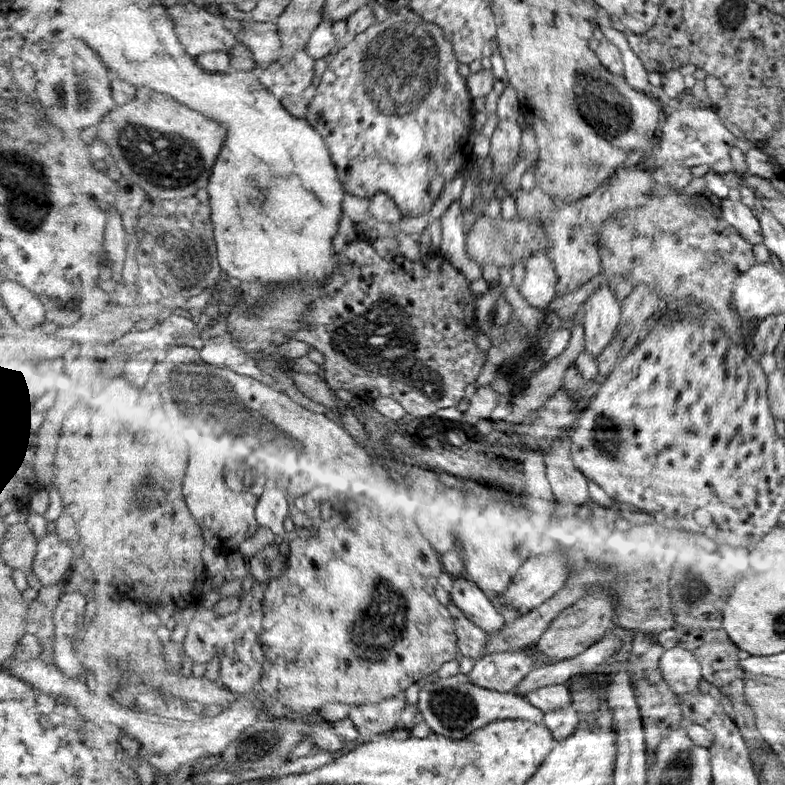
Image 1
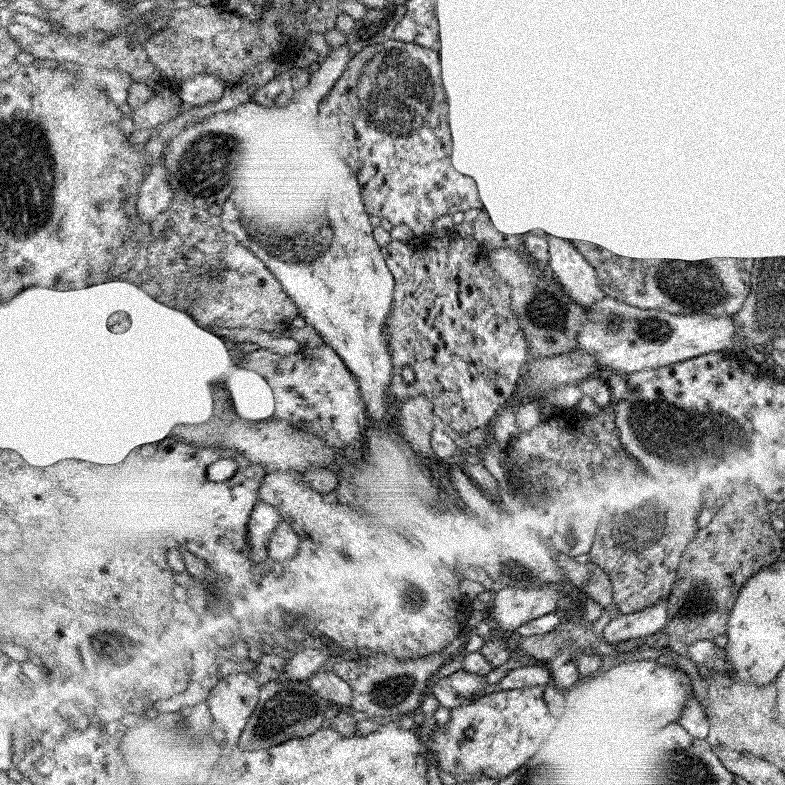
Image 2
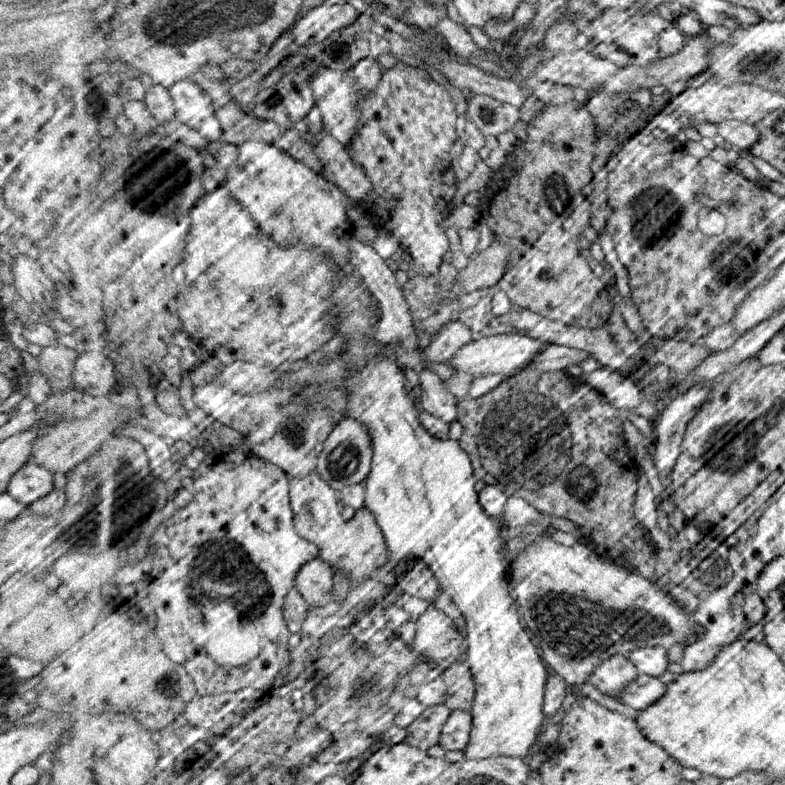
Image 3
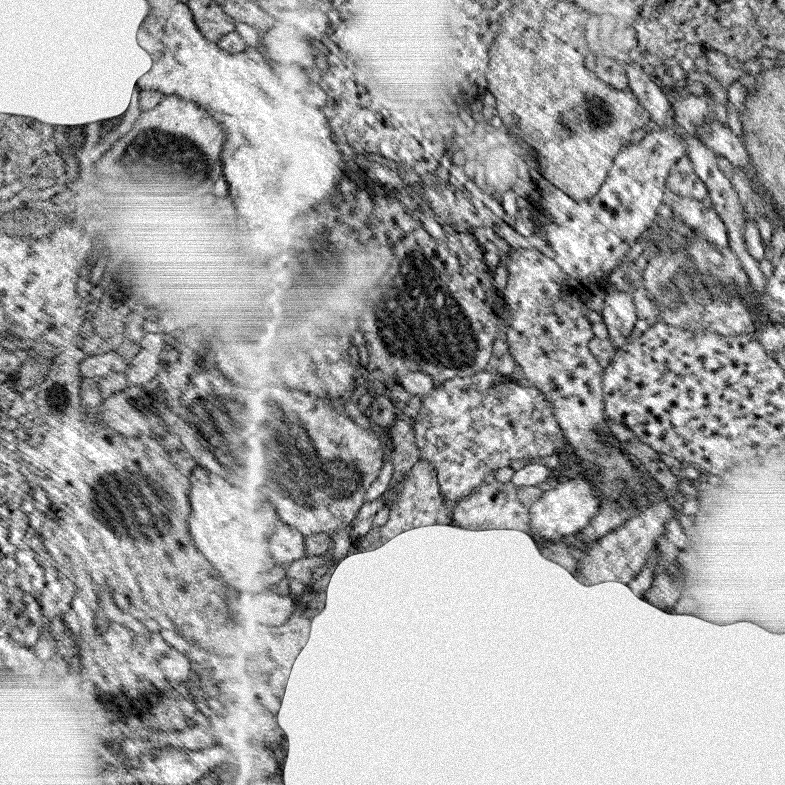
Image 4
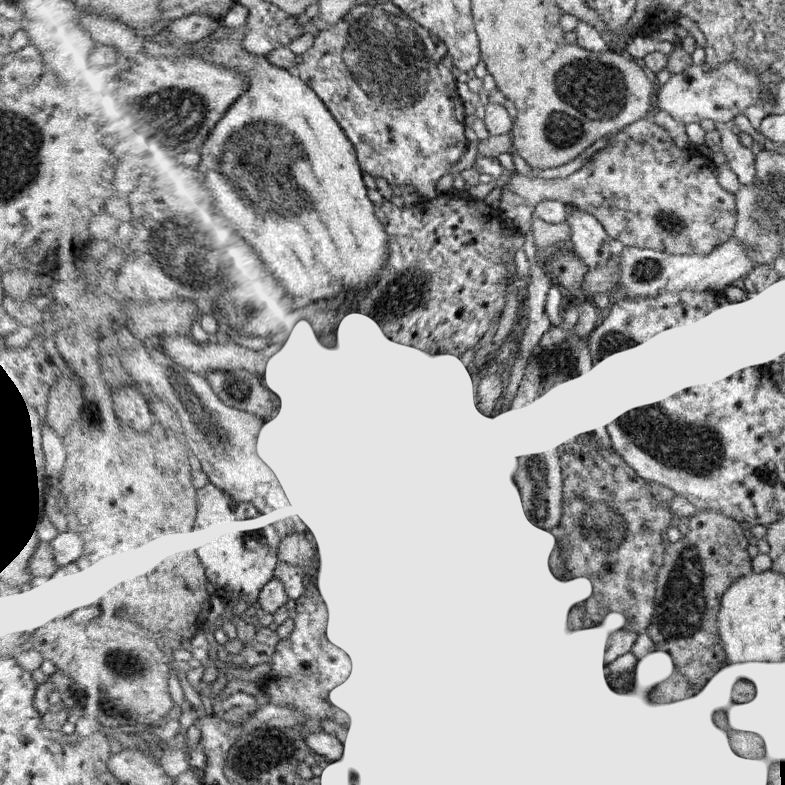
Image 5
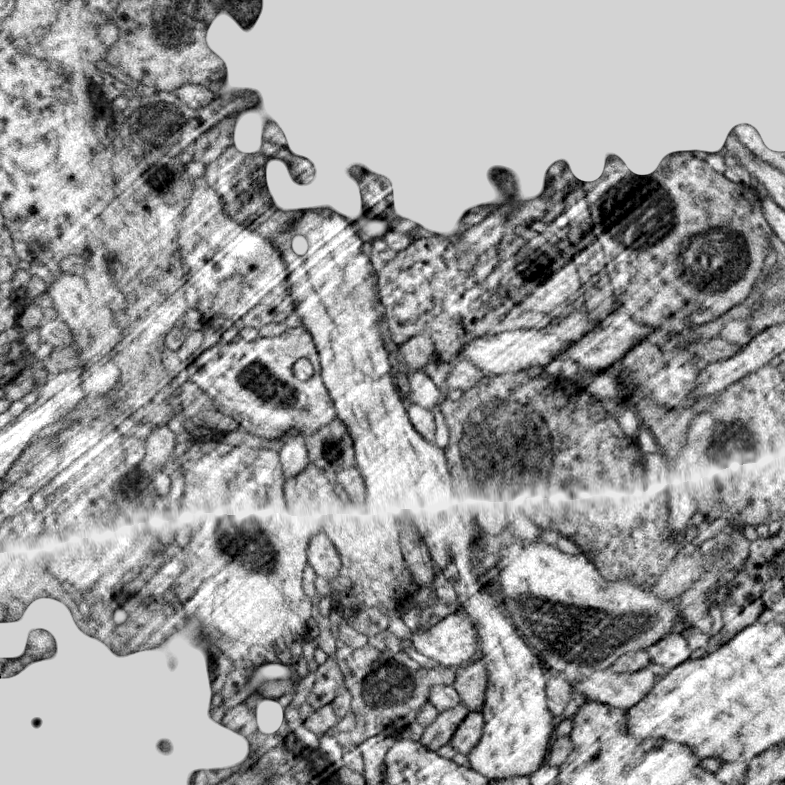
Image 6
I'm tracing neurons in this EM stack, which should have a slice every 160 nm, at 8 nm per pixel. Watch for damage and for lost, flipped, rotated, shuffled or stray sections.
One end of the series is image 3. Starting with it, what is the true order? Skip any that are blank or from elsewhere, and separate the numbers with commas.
3, 6, 2, 5, 1, 4

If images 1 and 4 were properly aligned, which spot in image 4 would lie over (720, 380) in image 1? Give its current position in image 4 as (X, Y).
(739, 368)

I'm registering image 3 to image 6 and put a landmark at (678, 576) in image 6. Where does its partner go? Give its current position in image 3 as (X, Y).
(665, 583)

